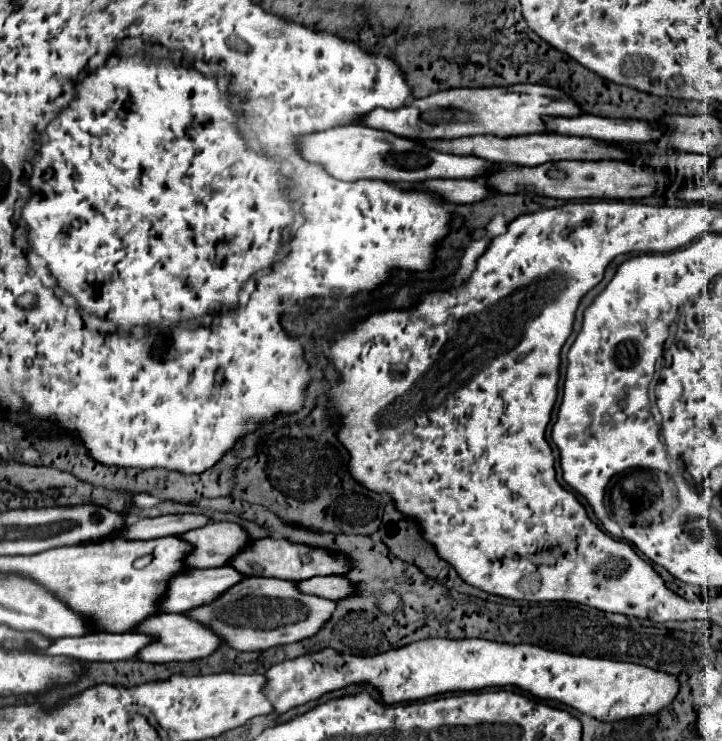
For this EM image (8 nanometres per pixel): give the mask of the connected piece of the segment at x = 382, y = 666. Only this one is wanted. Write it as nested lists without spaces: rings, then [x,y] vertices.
[[[479,638],[419,640],[379,656],[351,656],[325,648],[315,654],[275,664],[269,668],[265,678],[267,686],[263,692],[275,706],[275,712],[287,712],[309,700],[319,700],[329,692],[365,684],[373,686],[385,704],[425,700],[447,692],[513,686],[537,700],[561,702],[601,722],[613,722],[657,714],[679,692],[675,676],[639,664],[551,652],[531,644],[499,644]]]

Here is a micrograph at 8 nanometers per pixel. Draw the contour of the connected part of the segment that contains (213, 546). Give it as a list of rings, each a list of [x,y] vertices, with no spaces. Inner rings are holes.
[[[211,522],[203,528],[181,534],[181,538],[191,542],[195,548],[187,558],[189,568],[225,566],[251,540],[245,528],[231,522]]]

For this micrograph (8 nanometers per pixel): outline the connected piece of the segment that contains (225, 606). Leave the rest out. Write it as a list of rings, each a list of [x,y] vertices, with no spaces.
[[[249,578],[227,590],[215,602],[187,612],[187,616],[211,626],[227,646],[241,652],[259,652],[315,636],[327,624],[329,616],[333,616],[333,612],[333,600],[309,596],[301,592],[295,582],[277,578]]]

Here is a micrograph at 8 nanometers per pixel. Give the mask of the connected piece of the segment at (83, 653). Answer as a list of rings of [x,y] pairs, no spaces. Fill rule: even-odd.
[[[93,632],[77,638],[57,638],[45,650],[49,656],[67,656],[85,662],[119,662],[119,660],[137,660],[137,652],[153,642],[155,636],[127,632]]]

